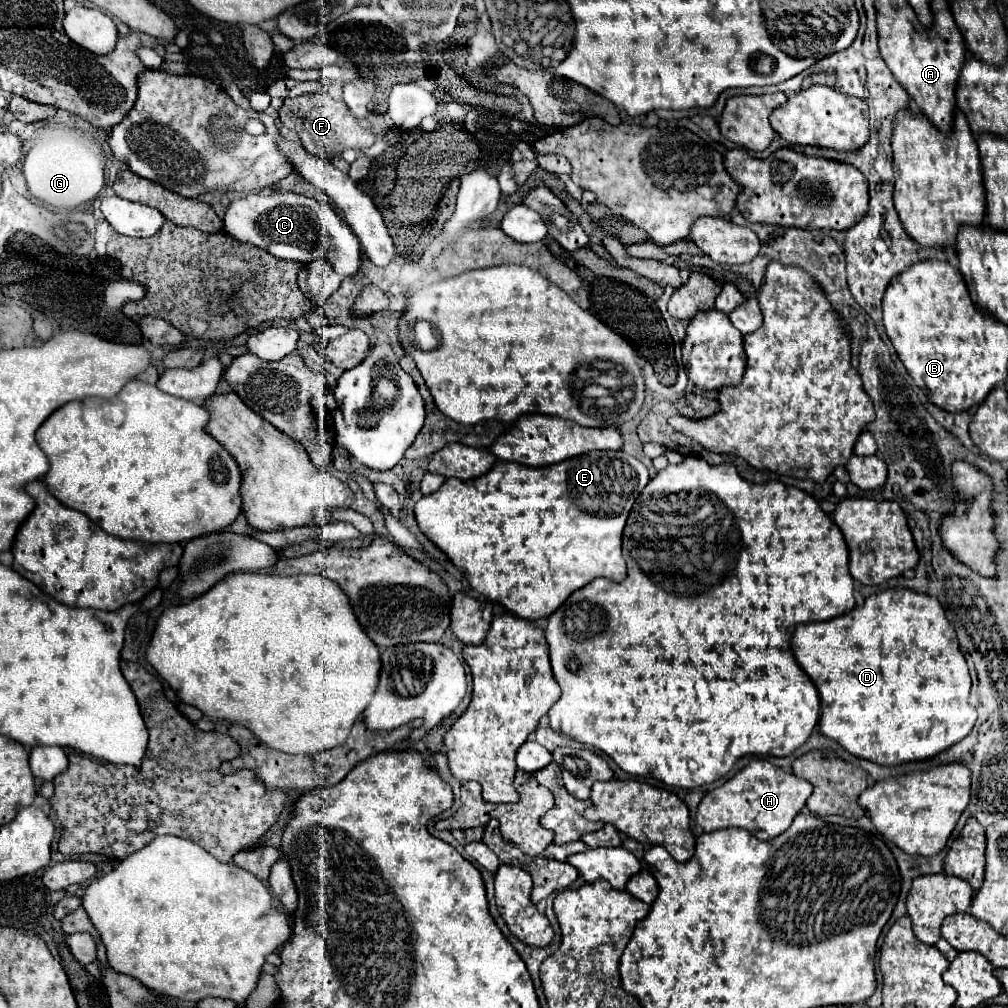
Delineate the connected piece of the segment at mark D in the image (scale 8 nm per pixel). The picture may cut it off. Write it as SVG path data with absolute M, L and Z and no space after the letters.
M894 587L888 588L877 594L870 595L862 607L854 607L850 613L840 615L836 619L830 621L822 621L822 623L800 623L794 631L792 637L792 653L798 661L798 665L804 669L804 673L812 679L812 683L818 689L820 695L820 733L836 743L840 743L848 753L860 757L860 759L868 759L876 765L886 765L886 767L894 767L894 765L902 765L908 761L924 761L924 759L932 759L938 753L950 749L952 745L956 745L958 741L962 741L974 727L976 721L976 709L970 705L968 695L970 695L970 673L968 673L968 665L964 655L960 653L958 647L958 639L956 639L956 631L954 627L948 623L946 613L942 609L942 605L938 603L936 597L930 595L922 595L916 591L910 591L907 588Z

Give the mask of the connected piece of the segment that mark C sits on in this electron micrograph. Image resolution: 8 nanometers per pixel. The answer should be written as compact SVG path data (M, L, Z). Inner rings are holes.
M252 193L244 199L236 199L226 211L224 229L238 241L268 249L278 259L294 259L306 263L326 257L332 261L336 273L356 277L360 271L360 241L354 231L336 215L332 207L304 195Z

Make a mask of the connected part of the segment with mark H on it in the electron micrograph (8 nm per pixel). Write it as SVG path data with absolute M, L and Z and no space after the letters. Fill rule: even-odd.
M754 759L722 787L716 787L704 795L694 821L708 833L726 827L740 827L750 831L760 841L770 841L792 825L810 795L812 785L808 781L796 777L794 773L784 773L770 761Z

